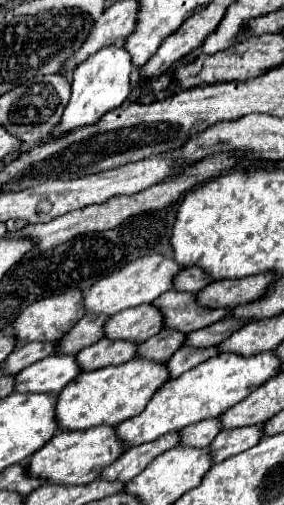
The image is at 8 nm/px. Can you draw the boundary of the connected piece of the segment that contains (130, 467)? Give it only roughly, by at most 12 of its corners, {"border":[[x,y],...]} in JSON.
{"border":[[168,433],[128,449],[102,471],[108,481],[132,481],[158,455],[180,443]]}

